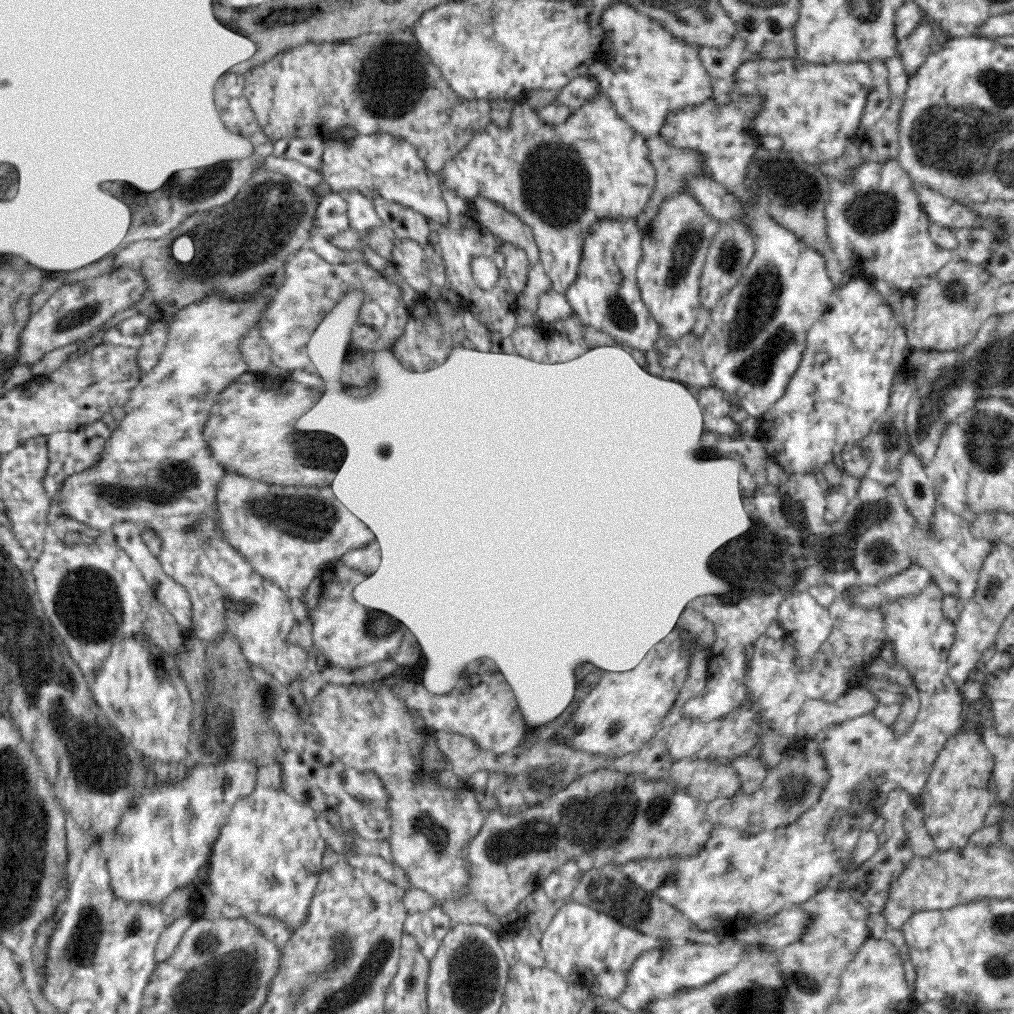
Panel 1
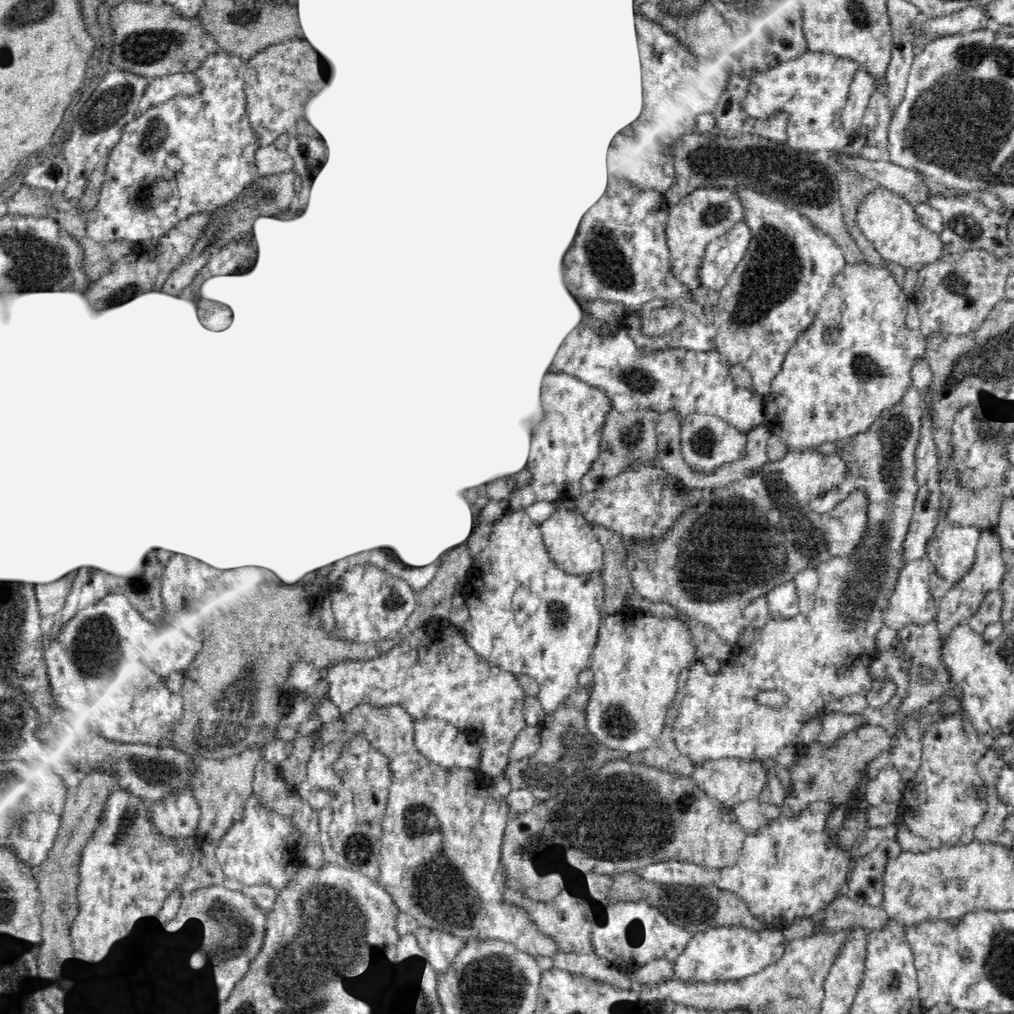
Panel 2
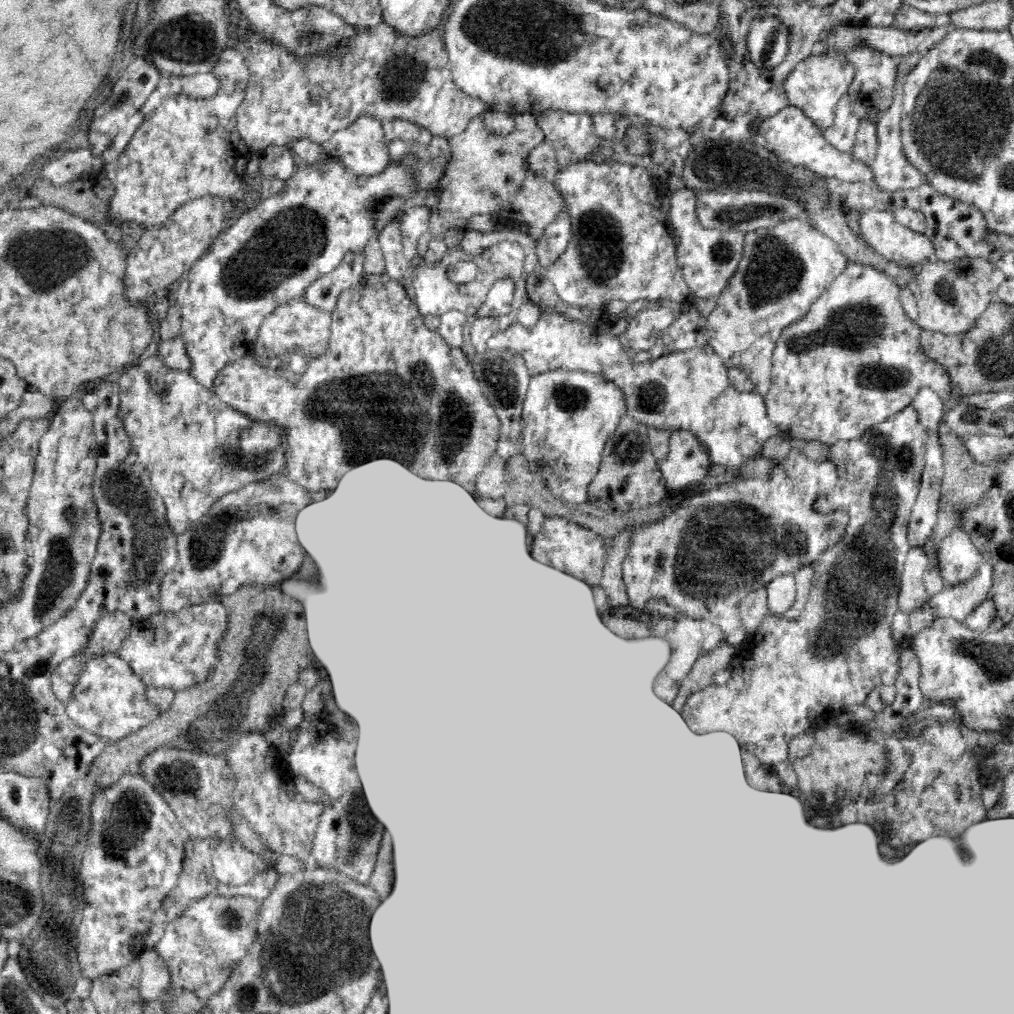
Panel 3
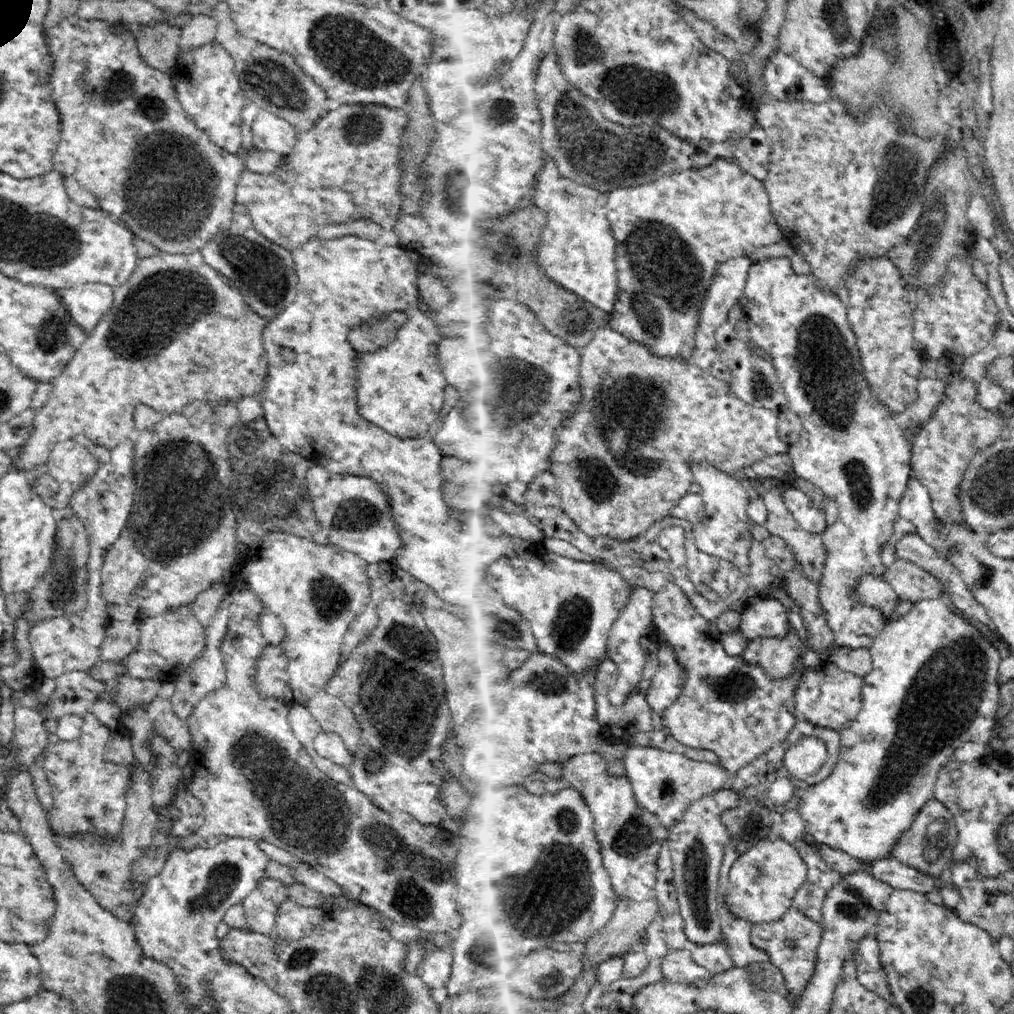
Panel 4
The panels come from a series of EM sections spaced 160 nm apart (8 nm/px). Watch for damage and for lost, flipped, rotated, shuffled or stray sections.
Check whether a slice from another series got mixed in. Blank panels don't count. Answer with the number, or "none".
none

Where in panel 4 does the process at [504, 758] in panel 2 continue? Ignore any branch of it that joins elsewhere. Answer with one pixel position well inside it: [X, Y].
[399, 387]

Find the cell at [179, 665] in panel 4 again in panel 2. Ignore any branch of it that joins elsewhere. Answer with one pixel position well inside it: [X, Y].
[732, 782]

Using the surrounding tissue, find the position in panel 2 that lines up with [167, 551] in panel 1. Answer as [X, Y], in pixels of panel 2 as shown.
[176, 584]

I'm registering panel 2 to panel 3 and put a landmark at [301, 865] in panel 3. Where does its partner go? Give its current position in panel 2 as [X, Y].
[305, 861]

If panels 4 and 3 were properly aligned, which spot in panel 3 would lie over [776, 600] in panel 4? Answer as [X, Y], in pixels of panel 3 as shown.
[507, 219]

